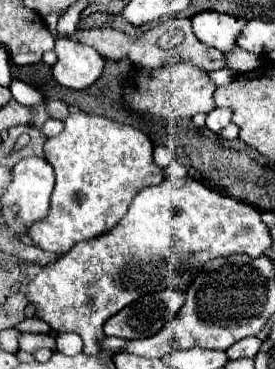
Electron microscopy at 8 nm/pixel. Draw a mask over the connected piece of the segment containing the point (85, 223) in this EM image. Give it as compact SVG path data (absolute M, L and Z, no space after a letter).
M88 112L70 114L64 120L62 134L46 140L46 158L54 166L56 186L52 190L48 216L34 222L28 230L34 246L46 252L64 254L76 242L112 230L142 188L164 180L164 170L154 164L152 150L150 138L128 124Z

